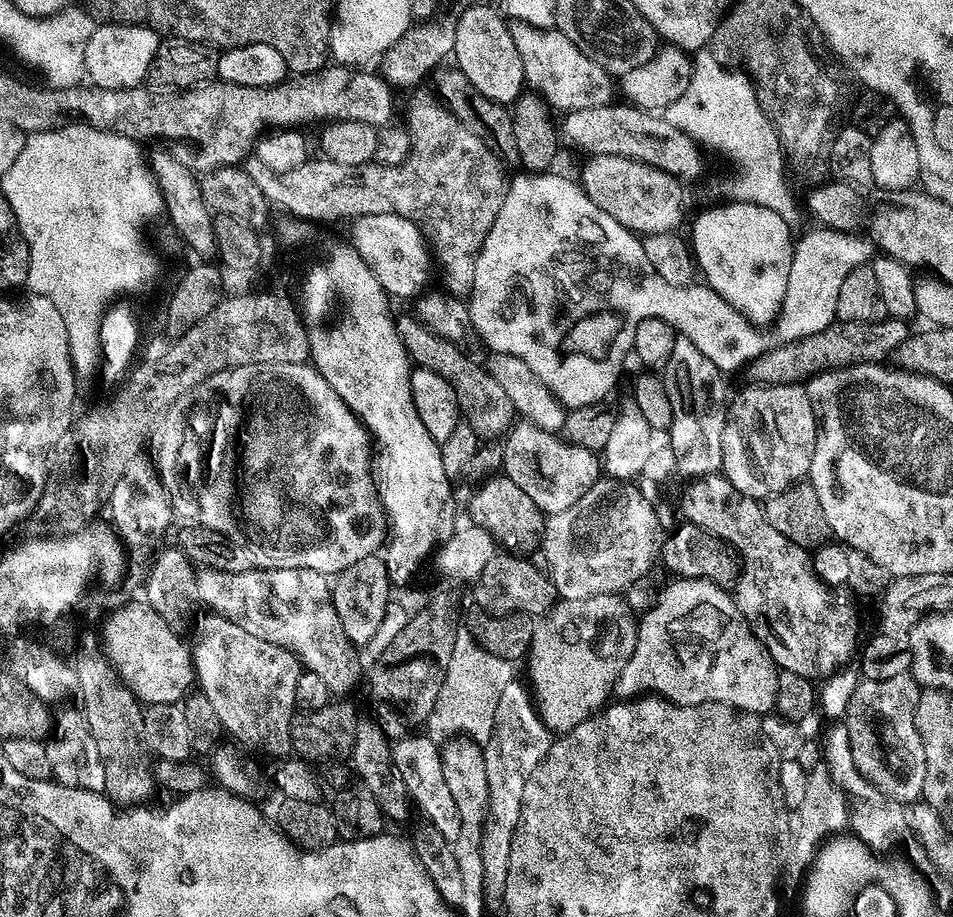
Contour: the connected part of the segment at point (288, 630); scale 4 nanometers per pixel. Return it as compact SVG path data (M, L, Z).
M253 567L249 571L213 572L204 570L199 573L200 600L210 602L215 613L223 615L242 626L244 630L263 641L282 645L284 649L299 655L303 667L321 676L331 695L338 696L350 691L356 684L360 674L358 670L357 647L346 638L346 630L339 621L338 612L334 608L331 581L320 571L306 567Z

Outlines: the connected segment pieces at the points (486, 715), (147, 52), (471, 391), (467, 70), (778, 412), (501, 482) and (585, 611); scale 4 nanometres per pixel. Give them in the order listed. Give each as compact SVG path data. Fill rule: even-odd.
M457 631L446 682L436 703L436 716L445 716L449 726L456 732L465 732L469 741L480 746L487 745L498 727L496 711L499 710L500 699L512 680L512 668L509 661L488 652L471 631Z
M100 24L94 34L90 34L90 42L86 42L84 70L87 79L98 88L141 87L148 80L148 71L161 39L160 33L149 27Z
M412 316L395 317L396 333L402 340L402 346L408 352L409 361L415 367L429 368L438 374L438 378L446 378L450 386L454 386L454 394L458 398L463 419L471 425L476 435L481 438L503 437L517 419L518 413L514 402L510 402L510 394L498 383L498 378L487 367L484 368L476 360L467 356L465 349L459 344L442 338L427 324Z
M476 4L461 16L457 15L452 56L455 67L466 76L478 95L503 106L512 106L520 99L526 85L522 58L518 54L518 46L514 46L509 21L501 13L500 16L484 4Z
M758 384L744 388L731 397L728 417L722 434L722 474L742 494L761 502L774 494L782 494L791 484L801 483L810 470L814 458L818 421L807 387L799 384Z
M503 474L493 475L485 479L484 484L468 500L468 512L471 523L486 530L497 540L499 545L508 548L517 548L517 553L532 554L532 552L541 547L544 539L544 521L545 513L534 506L533 500L522 491L510 478Z
M598 594L581 600L557 599L556 605L536 620L528 663L540 702L538 715L550 732L563 734L574 730L574 726L586 722L609 703L608 695L613 695L616 679L626 662L630 662L630 654L634 654L637 627L637 617L620 594Z

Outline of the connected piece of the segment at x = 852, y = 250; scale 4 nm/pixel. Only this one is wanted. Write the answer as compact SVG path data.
M823 226L813 227L813 232L808 232L804 237L795 241L792 249L792 261L790 262L790 278L786 278L786 294L784 300L780 303L780 314L774 320L776 326L776 336L780 344L790 344L795 340L810 338L810 334L818 334L826 330L826 326L836 323L836 311L838 310L838 289L842 286L846 274L858 266L868 264L868 244L866 241L858 238L859 236L835 232L833 228Z

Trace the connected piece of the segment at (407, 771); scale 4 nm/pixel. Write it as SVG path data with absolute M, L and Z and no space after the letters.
M416 734L406 740L391 745L392 767L397 777L406 782L406 790L412 798L413 805L424 811L423 819L434 825L442 838L453 842L462 833L461 818L458 816L457 804L453 801L443 773L444 757L442 748L428 736Z

